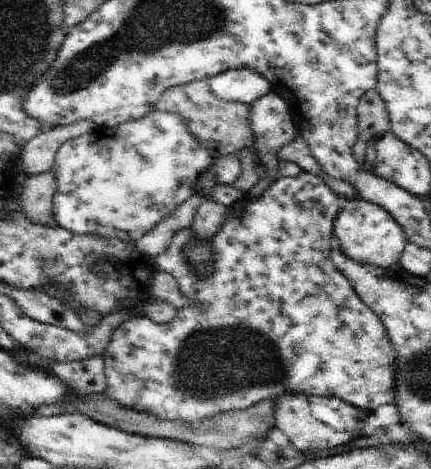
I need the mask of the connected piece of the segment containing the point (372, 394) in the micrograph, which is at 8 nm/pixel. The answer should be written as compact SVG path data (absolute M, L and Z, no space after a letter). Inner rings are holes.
M302 170L297 176L278 178L270 185L270 188L263 193L257 200L250 197L240 198L233 203L229 209L229 214L224 225L215 236L208 242L200 242L199 238L189 229L181 229L172 238L168 249L159 256L151 258L151 265L154 271L165 271L170 273L179 283L180 291L194 301L199 301L197 307L185 307L178 310L176 317L167 324L159 324L138 315L126 318L111 335L108 345L102 353L105 363L105 374L108 387L101 393L108 399L117 401L122 407L143 411L157 415L163 420L180 421L180 423L202 421L212 416L216 417L225 411L243 410L260 400L270 398L275 400L284 391L294 391L294 393L308 393L308 395L328 395L348 401L350 405L356 405L360 409L368 409L373 412L380 405L394 404L396 395L396 357L392 355L394 348L389 340L386 328L376 313L372 311L355 292L352 284L336 269L333 264L330 251L333 233L333 223L338 212L343 208L344 199L330 189L330 186L317 175ZM194 243L208 244L213 249L213 257L209 265L212 269L195 273L198 266L192 266L187 259L188 247Z

